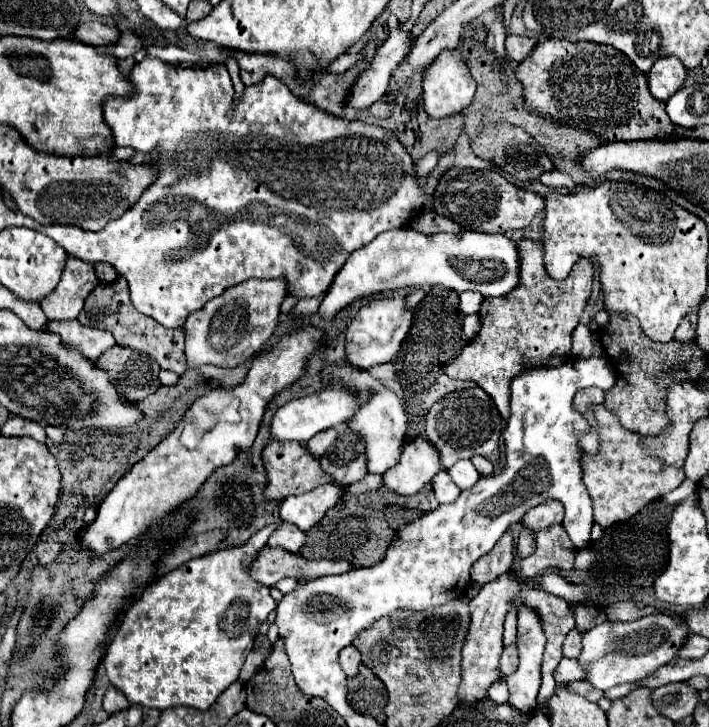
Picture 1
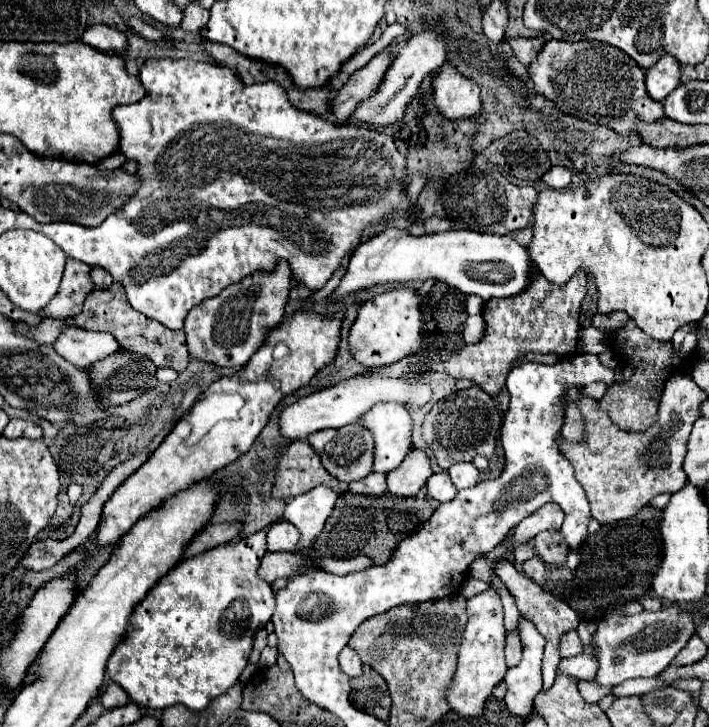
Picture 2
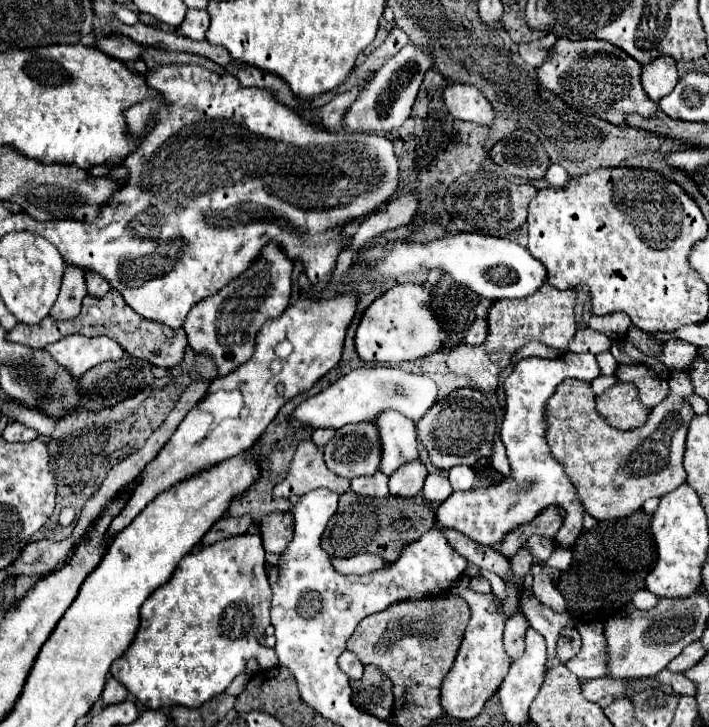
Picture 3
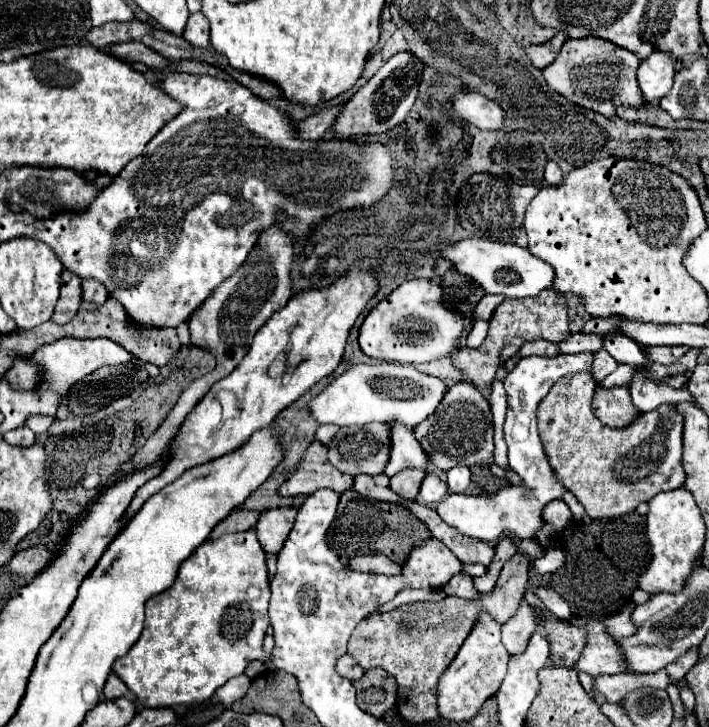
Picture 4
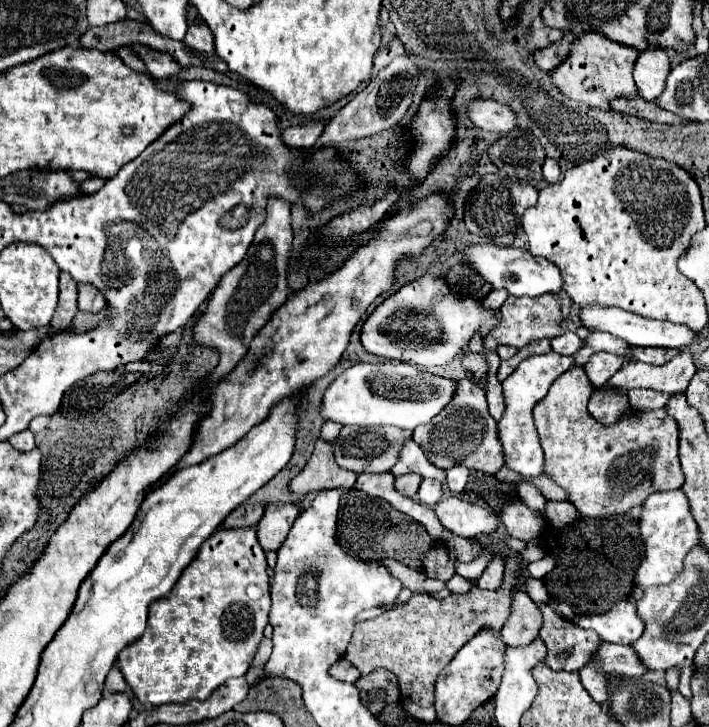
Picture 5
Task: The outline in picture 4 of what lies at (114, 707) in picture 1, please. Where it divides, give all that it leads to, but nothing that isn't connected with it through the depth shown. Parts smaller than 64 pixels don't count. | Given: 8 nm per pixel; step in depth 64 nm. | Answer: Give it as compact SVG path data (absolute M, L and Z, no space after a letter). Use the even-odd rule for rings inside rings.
M110 674L108 680L106 680L106 686L104 686L104 690L102 690L102 698L104 698L104 700L116 700L116 698L122 698L122 696L126 696L126 694L128 694L126 684L124 684L120 678L116 678L114 674Z

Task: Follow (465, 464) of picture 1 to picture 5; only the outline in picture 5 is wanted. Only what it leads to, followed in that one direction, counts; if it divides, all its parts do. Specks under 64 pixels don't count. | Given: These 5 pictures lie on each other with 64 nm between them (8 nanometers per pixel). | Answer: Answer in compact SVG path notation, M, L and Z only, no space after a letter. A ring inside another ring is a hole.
M454 466L450 470L446 470L446 486L452 494L458 494L466 488L468 482L468 468L464 466Z

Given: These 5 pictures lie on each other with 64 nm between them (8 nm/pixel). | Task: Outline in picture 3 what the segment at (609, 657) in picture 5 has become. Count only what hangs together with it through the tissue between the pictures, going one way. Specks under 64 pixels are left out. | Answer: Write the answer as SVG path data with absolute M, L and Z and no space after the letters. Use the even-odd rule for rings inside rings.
M588 622L578 626L582 636L582 650L568 660L568 670L582 680L600 678L606 674L606 644L600 622Z

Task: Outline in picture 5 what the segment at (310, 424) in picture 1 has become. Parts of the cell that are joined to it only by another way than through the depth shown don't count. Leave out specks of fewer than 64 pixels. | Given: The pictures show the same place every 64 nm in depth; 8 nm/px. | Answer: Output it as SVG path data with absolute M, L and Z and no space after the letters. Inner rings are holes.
M408 362L354 364L344 370L324 392L320 416L342 426L374 426L388 424L404 430L414 430L430 422L454 396L456 382L418 370Z

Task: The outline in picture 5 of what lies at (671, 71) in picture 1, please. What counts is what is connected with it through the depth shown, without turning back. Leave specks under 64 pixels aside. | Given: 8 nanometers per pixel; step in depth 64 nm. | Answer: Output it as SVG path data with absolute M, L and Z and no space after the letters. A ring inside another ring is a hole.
M644 50L640 52L634 68L634 82L644 100L656 100L664 92L666 78L670 74L670 58L664 50Z

